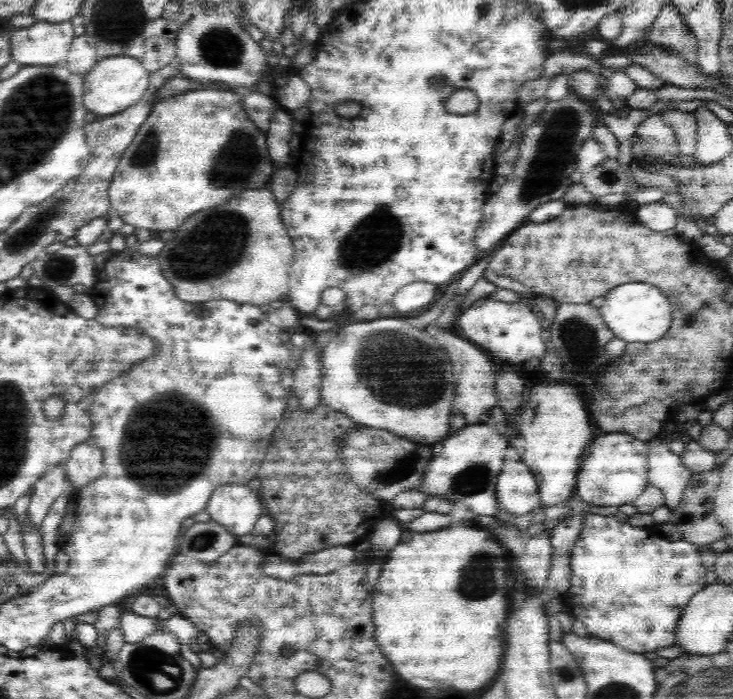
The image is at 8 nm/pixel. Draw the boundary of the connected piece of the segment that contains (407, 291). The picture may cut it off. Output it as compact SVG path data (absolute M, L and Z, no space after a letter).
M424 281L406 284L393 296L392 304L396 308L396 314L403 318L405 314L429 306L436 296L436 290L438 286Z

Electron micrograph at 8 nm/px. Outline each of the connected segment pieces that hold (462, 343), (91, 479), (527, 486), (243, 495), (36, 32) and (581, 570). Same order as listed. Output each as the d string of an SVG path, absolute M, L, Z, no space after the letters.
M436 323L429 324L425 331L438 341L438 344L452 361L454 371L454 396L450 430L460 430L468 425L487 423L492 408L497 406L496 387L494 380L498 374L498 363L482 348L474 345L458 332L444 331Z
M92 441L78 444L72 448L68 459L63 463L67 480L77 492L88 487L103 476L103 452Z
M506 460L496 486L498 506L515 515L533 511L540 504L538 482L520 460Z
M224 484L210 498L205 510L212 521L222 524L228 533L241 537L253 534L256 521L264 514L261 498L255 484Z
M37 21L30 27L17 28L10 36L11 60L21 66L65 63L74 37L70 21Z
M586 512L582 533L570 553L571 585L563 600L570 614L584 623L589 636L610 640L630 652L652 655L658 648L674 646L680 617L692 596L705 587L706 567L700 553L703 549L683 539L670 542L658 535L642 538L642 528L622 524L614 515Z

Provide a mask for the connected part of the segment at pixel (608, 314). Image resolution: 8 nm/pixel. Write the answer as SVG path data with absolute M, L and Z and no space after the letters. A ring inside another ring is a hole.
M627 282L612 288L599 308L604 323L615 337L626 342L651 343L660 340L670 328L672 305L660 288L644 282Z

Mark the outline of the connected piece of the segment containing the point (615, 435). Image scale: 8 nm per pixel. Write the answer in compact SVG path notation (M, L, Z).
M623 432L599 433L587 446L577 476L574 495L590 506L620 506L632 504L649 482L646 441Z

